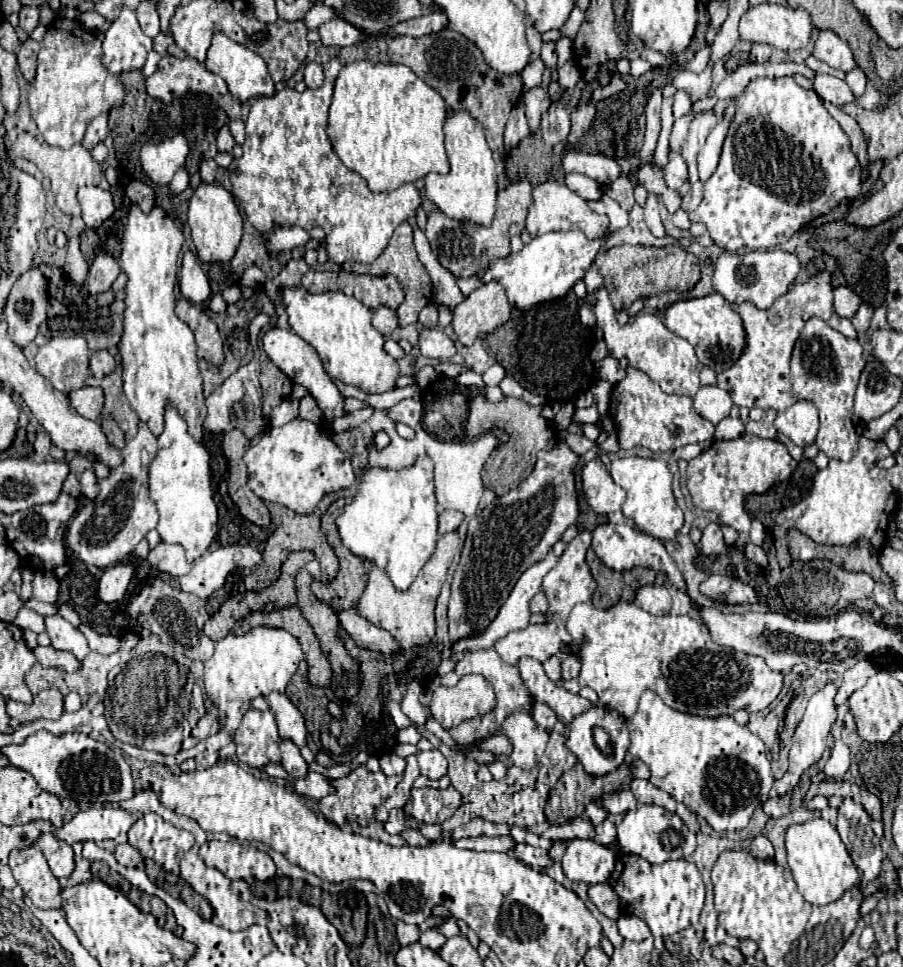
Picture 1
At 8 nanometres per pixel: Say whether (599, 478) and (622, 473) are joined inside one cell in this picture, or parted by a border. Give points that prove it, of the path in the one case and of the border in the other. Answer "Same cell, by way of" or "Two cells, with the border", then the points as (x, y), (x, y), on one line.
Two cells, with the border (610, 471), (615, 484), (621, 486), (626, 492), (622, 511)

